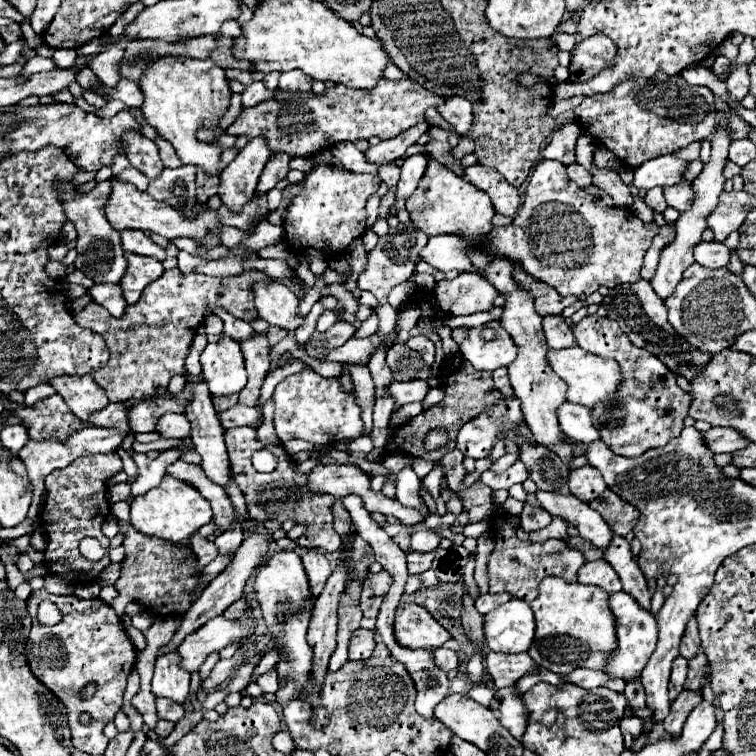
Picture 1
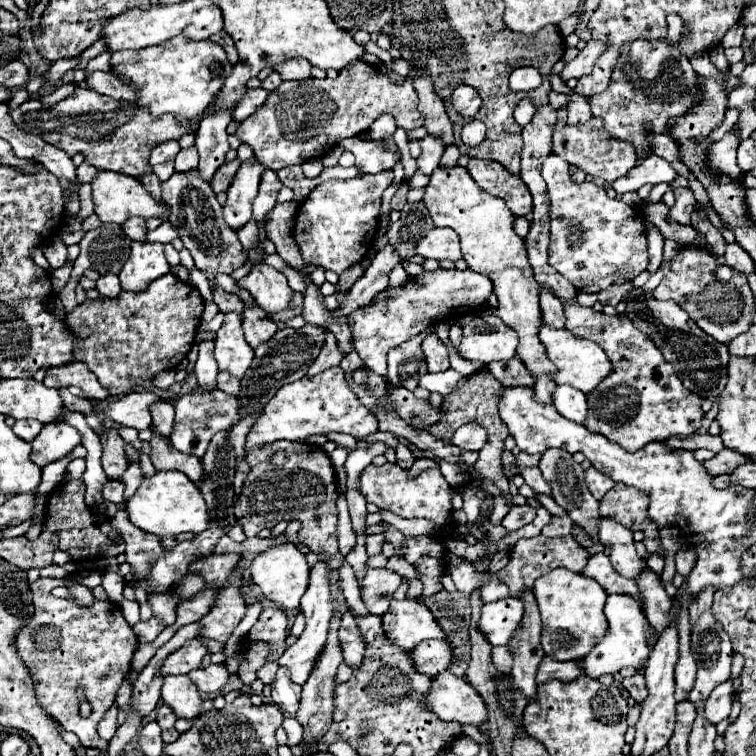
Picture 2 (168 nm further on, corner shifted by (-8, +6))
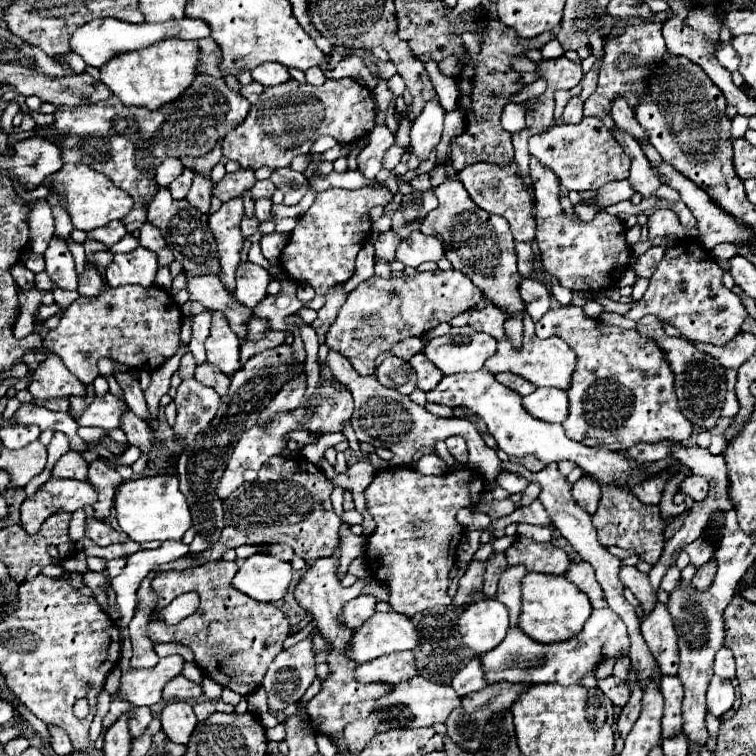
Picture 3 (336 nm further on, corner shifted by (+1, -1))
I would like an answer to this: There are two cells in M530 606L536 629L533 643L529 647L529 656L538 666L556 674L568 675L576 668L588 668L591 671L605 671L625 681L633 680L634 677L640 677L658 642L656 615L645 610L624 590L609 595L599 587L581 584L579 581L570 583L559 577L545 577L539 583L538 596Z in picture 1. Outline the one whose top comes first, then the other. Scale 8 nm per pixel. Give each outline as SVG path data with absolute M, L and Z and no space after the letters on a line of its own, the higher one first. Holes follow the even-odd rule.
M545 577L538 596L530 603L536 621L529 656L538 666L568 675L576 668L605 671L617 651L616 621L611 613L609 593L593 585L570 583L559 577Z
M624 590L610 594L608 605L616 621L617 651L614 652L612 661L606 666L605 672L625 681L633 680L634 677L639 678L658 642L656 615L653 615L650 610L645 610L631 594Z

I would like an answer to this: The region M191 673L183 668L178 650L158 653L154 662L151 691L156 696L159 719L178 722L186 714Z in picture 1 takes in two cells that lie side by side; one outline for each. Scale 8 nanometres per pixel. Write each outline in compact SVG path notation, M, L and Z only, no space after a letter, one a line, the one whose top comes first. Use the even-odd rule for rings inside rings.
M178 650L158 653L154 662L151 691L156 697L165 697L179 704L187 704L191 673L183 668Z
M156 697L156 711L159 719L178 722L186 714L186 704L179 704L165 697Z

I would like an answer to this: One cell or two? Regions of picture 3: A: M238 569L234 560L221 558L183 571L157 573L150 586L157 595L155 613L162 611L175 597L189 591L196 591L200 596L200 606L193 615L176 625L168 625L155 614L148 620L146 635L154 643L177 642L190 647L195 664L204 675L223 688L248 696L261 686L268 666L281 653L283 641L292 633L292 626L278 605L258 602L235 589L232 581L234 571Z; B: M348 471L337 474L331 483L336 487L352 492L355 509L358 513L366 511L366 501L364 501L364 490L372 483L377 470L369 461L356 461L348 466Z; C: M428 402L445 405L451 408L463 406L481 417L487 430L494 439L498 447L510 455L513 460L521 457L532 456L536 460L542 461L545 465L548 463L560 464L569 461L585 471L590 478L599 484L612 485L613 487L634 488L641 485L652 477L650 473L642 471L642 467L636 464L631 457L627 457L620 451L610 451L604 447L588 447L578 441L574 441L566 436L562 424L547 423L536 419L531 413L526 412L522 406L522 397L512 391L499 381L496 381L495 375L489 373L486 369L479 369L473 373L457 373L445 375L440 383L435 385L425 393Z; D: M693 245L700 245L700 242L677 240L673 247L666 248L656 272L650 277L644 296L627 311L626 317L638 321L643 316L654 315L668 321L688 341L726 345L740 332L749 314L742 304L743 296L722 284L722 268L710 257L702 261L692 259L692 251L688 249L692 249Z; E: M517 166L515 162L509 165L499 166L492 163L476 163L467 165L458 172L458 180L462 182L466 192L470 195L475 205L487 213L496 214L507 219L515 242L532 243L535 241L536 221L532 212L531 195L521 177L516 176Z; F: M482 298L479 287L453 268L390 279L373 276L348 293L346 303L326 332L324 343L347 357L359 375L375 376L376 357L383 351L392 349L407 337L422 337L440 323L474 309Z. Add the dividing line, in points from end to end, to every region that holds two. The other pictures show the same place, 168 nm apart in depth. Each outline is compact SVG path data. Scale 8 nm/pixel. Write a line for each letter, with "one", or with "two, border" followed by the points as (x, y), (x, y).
A: one
B: one
C: one
D: one
E: one
F: one

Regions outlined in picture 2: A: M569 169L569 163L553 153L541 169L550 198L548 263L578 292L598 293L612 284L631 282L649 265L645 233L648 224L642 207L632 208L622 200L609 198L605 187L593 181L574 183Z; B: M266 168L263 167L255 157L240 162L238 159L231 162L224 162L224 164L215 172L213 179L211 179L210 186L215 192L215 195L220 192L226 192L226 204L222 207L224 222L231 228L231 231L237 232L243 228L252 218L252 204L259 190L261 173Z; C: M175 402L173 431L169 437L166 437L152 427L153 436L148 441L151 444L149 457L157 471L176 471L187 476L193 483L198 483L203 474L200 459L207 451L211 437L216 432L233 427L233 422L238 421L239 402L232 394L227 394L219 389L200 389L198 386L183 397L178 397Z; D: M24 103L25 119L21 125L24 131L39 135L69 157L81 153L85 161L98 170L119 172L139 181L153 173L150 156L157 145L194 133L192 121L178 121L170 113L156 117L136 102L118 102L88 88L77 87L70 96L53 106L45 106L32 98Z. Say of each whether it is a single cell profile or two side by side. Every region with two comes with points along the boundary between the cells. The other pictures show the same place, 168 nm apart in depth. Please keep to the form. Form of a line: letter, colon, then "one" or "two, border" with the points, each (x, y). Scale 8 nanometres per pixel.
A: one
B: two, border (242, 162), (234, 177), (226, 191)
C: two, border (169, 437), (170, 443), (177, 449), (185, 453), (191, 453), (199, 459)
D: one

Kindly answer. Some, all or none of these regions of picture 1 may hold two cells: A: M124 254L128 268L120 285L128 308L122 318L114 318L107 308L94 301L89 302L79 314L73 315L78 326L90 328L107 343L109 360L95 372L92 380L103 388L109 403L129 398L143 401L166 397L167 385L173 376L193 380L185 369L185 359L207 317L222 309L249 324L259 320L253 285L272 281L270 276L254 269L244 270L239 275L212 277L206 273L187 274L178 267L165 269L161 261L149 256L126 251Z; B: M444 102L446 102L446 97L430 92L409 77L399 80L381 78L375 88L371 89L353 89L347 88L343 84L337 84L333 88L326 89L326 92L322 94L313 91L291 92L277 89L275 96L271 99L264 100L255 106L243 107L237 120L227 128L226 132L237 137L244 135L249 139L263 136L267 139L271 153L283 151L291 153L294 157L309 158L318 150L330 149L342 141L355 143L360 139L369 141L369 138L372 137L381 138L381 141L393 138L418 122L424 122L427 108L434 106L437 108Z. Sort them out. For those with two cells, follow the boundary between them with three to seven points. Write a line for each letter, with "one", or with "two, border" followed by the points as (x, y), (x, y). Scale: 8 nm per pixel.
A: two, border (165, 269), (142, 290), (134, 303), (128, 305)
B: one

